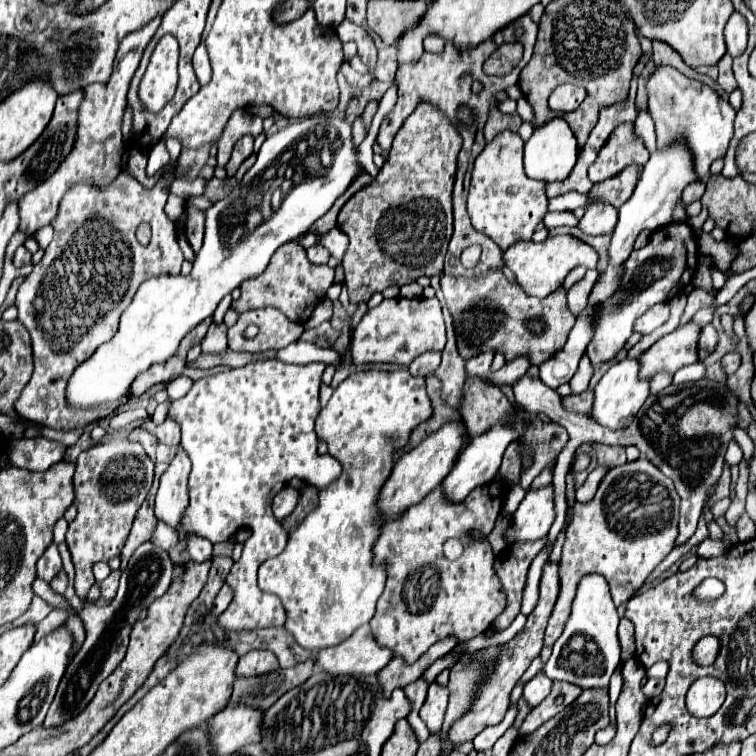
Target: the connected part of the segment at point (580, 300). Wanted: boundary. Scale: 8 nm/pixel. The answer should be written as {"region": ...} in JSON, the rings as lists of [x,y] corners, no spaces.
{"region":[[[587,270],[585,278],[575,282],[575,286],[567,290],[567,306],[573,312],[573,316],[585,310],[585,302],[589,302],[589,290],[593,290],[593,282],[597,282],[597,276],[597,270]]]}

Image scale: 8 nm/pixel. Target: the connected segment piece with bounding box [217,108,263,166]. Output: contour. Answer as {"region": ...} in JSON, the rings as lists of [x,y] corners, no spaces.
{"region":[[[247,108],[237,110],[237,112],[229,118],[229,122],[227,122],[227,126],[225,126],[225,130],[223,130],[223,134],[221,134],[219,142],[217,142],[217,146],[219,146],[217,166],[225,166],[225,164],[227,164],[229,156],[231,156],[231,150],[233,150],[233,144],[235,144],[239,138],[243,138],[245,134],[257,136],[257,134],[261,134],[261,132],[263,132],[263,120],[261,120],[261,116],[253,114],[253,112],[247,110]]]}

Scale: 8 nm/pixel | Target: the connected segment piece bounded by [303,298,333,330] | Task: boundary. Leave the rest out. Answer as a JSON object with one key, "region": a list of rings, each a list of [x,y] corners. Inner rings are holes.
{"region":[[[324,298],[317,304],[313,313],[309,317],[309,320],[307,320],[307,322],[304,322],[303,326],[306,330],[315,328],[323,322],[329,321],[332,316],[333,302],[328,298]]]}

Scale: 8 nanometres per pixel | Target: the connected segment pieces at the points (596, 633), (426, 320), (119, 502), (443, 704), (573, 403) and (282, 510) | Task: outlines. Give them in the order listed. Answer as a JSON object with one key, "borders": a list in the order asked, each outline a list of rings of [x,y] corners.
{"borders":[[[[585,574],[577,584],[577,594],[571,606],[569,620],[565,622],[563,634],[553,644],[553,654],[545,664],[545,674],[551,680],[565,680],[581,688],[607,688],[609,678],[619,664],[621,646],[617,640],[617,608],[609,594],[609,584],[601,574]]],[[[385,298],[377,308],[369,310],[363,320],[355,326],[351,356],[355,364],[395,362],[409,366],[419,354],[445,346],[445,324],[441,304],[437,298]]],[[[117,438],[79,454],[73,476],[73,504],[77,506],[77,518],[67,530],[67,546],[75,564],[75,592],[79,598],[85,598],[89,588],[95,584],[91,566],[99,560],[107,562],[121,554],[121,548],[133,526],[133,518],[151,490],[151,482],[153,462],[139,442]]],[[[431,682],[429,692],[427,692],[427,700],[425,700],[419,716],[433,734],[441,730],[443,716],[447,710],[447,700],[449,700],[449,690],[439,686],[437,682]]],[[[585,390],[583,394],[569,394],[569,396],[563,396],[563,406],[565,410],[573,410],[573,412],[581,412],[581,414],[587,414],[591,410],[591,404],[593,404],[593,392],[591,390]]],[[[285,486],[285,490],[281,490],[275,496],[275,500],[273,500],[273,514],[275,514],[275,518],[283,520],[285,516],[289,516],[295,510],[295,506],[297,506],[299,496],[301,496],[301,492],[297,488]]]]}

